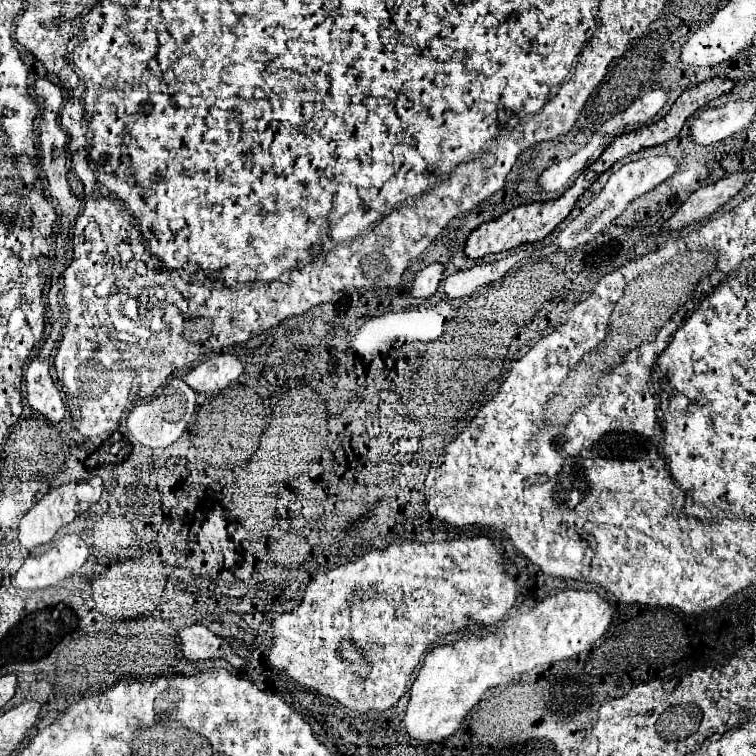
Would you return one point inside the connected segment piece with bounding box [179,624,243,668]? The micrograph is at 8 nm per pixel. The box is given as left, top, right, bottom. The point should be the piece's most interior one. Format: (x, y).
(198, 642)

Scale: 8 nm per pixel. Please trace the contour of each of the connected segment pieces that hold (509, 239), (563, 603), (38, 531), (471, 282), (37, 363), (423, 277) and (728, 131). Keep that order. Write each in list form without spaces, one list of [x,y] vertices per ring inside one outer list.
[[[583,172],[575,184],[557,200],[549,200],[549,202],[533,202],[533,204],[523,204],[523,206],[517,206],[509,212],[505,212],[503,216],[491,220],[491,222],[485,222],[481,224],[477,230],[471,232],[471,236],[467,238],[465,242],[465,256],[471,258],[471,260],[477,260],[477,258],[483,258],[487,254],[497,254],[497,252],[505,252],[505,250],[511,250],[519,244],[527,244],[527,242],[539,242],[543,240],[547,234],[553,232],[553,228],[557,224],[561,224],[569,212],[573,210],[577,198],[587,190],[587,186],[591,186],[591,178],[587,172]]]
[[[563,590],[557,596],[541,600],[531,612],[507,618],[487,636],[465,634],[451,646],[433,648],[411,686],[403,718],[409,736],[437,744],[449,740],[463,726],[467,712],[491,688],[509,684],[537,666],[551,666],[553,662],[579,656],[607,632],[611,622],[613,608],[605,596],[595,590]]]
[[[93,476],[89,480],[77,480],[71,484],[63,484],[57,490],[51,490],[49,494],[45,494],[19,522],[19,542],[27,548],[35,548],[41,544],[51,542],[51,538],[55,536],[55,532],[69,524],[71,520],[75,520],[79,514],[87,512],[93,504],[99,502],[103,492],[103,482],[99,476]]]
[[[503,260],[495,264],[477,264],[473,268],[459,270],[447,276],[439,290],[445,292],[451,300],[467,300],[471,292],[479,292],[487,288],[487,284],[493,284],[495,274],[503,274]]]
[[[43,354],[35,356],[25,372],[27,382],[27,400],[29,406],[37,412],[41,412],[47,420],[58,423],[65,416],[65,404],[61,398],[61,392],[57,390],[51,374],[49,374],[49,358]]]
[[[429,264],[421,272],[417,272],[413,288],[411,288],[411,296],[413,298],[425,298],[425,296],[435,294],[441,278],[443,278],[443,266],[441,264]]]
[[[751,100],[727,102],[721,108],[701,112],[689,126],[689,138],[701,146],[715,144],[745,130],[753,118],[755,104]]]

